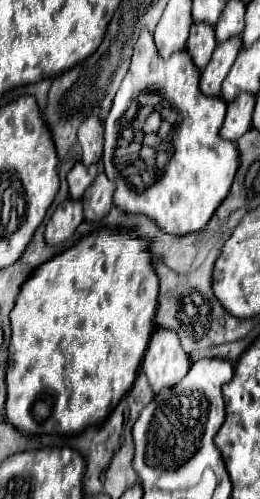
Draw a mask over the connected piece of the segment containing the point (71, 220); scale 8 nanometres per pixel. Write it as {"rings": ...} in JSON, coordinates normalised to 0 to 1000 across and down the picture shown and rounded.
{"rings":[[[254,399],[231,407],[177,451],[169,479],[185,491],[223,491],[277,475],[292,455],[315,447],[315,407],[292,399]]]}

